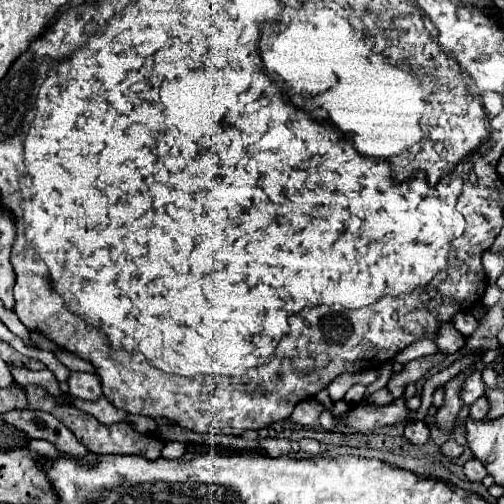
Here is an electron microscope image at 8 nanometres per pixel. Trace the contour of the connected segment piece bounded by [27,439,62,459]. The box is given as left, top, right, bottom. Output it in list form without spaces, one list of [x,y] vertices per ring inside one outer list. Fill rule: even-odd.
[[[31,440],[27,445],[29,450],[34,452],[39,452],[39,454],[47,455],[50,459],[55,459],[62,455],[62,452],[59,451],[53,444],[45,440]]]

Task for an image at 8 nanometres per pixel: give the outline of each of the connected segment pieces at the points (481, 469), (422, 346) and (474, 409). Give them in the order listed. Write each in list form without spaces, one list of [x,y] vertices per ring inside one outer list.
[[[471,458],[469,462],[465,462],[463,472],[465,472],[465,476],[467,476],[469,480],[483,480],[483,478],[487,476],[485,464],[483,464],[481,460],[477,460],[477,458]]]
[[[419,338],[419,340],[415,340],[411,346],[407,346],[405,350],[401,350],[401,352],[395,356],[395,360],[401,362],[401,364],[405,364],[405,362],[409,362],[409,360],[413,360],[413,358],[431,354],[433,350],[439,350],[439,348],[435,346],[435,342],[433,342],[431,338]]]
[[[481,396],[479,400],[475,400],[475,402],[471,404],[471,410],[469,410],[469,414],[471,414],[473,418],[485,418],[487,412],[489,412],[489,398],[487,398],[487,396]]]

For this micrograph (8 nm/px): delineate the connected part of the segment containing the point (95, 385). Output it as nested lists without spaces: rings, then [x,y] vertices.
[[[71,372],[69,376],[69,394],[81,400],[97,400],[101,396],[101,382],[97,374]]]

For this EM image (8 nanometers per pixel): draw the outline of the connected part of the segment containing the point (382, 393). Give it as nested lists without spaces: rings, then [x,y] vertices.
[[[384,387],[369,396],[369,400],[377,406],[387,406],[387,404],[395,402],[396,399]]]

